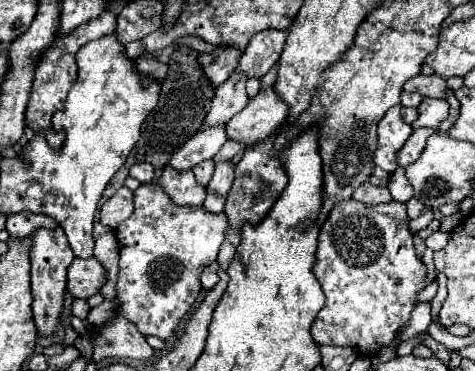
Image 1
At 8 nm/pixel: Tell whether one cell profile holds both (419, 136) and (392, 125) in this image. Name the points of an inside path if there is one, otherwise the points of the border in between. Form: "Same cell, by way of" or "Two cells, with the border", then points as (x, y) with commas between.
Two cells, with the border (398, 165), (398, 152), (401, 150), (401, 147), (403, 147), (403, 145), (405, 144), (405, 141), (409, 139), (414, 128)

